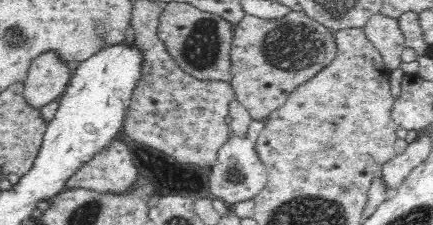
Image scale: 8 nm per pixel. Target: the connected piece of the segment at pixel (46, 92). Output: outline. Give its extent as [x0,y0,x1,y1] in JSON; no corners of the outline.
[23,51,70,109]

